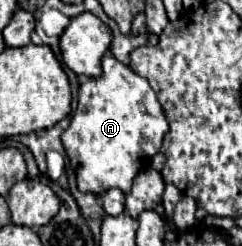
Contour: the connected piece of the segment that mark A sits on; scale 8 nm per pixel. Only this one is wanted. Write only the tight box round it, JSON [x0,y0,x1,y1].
[62,52,168,194]

